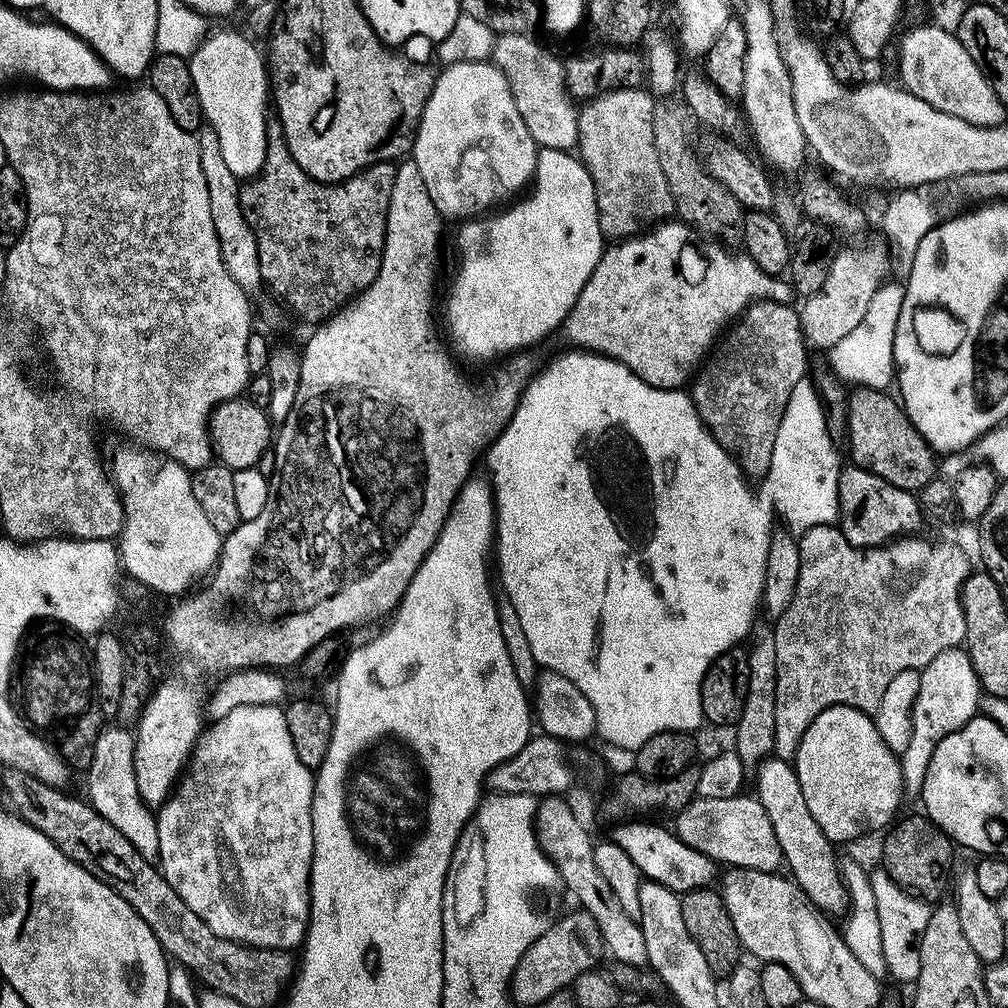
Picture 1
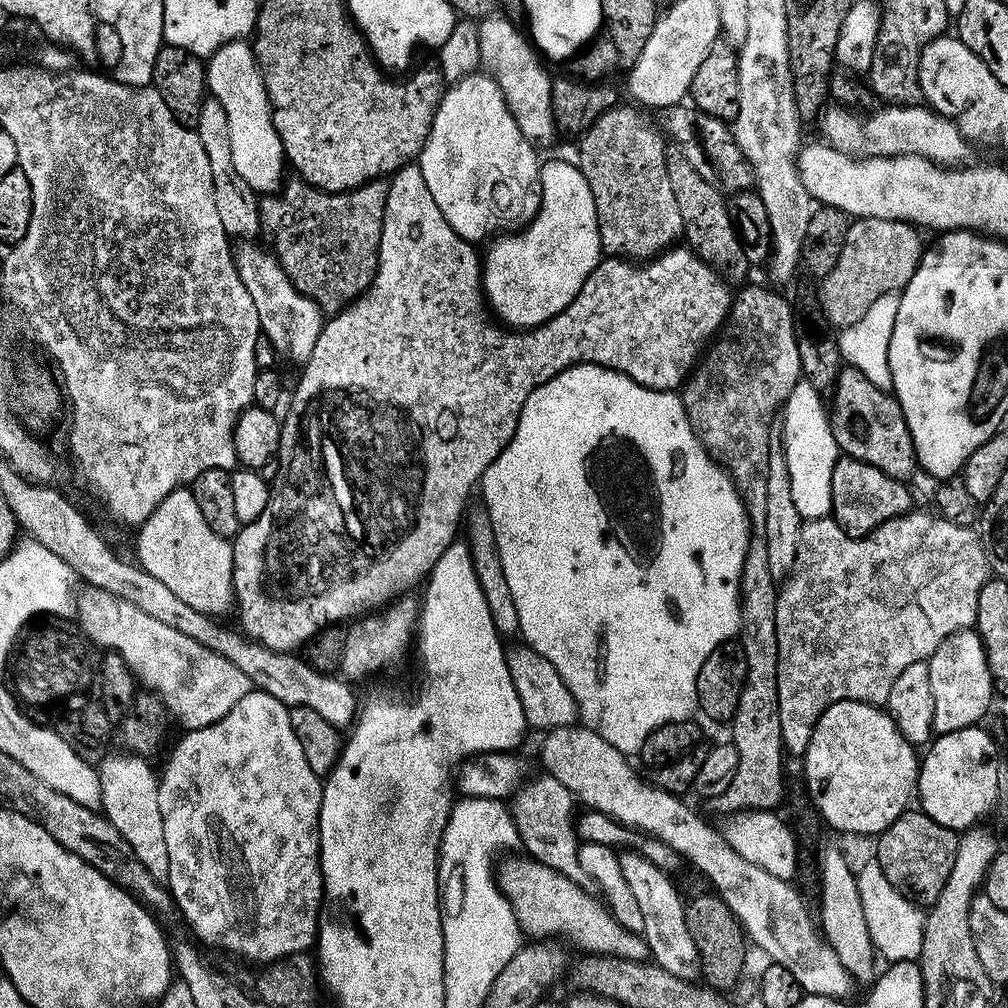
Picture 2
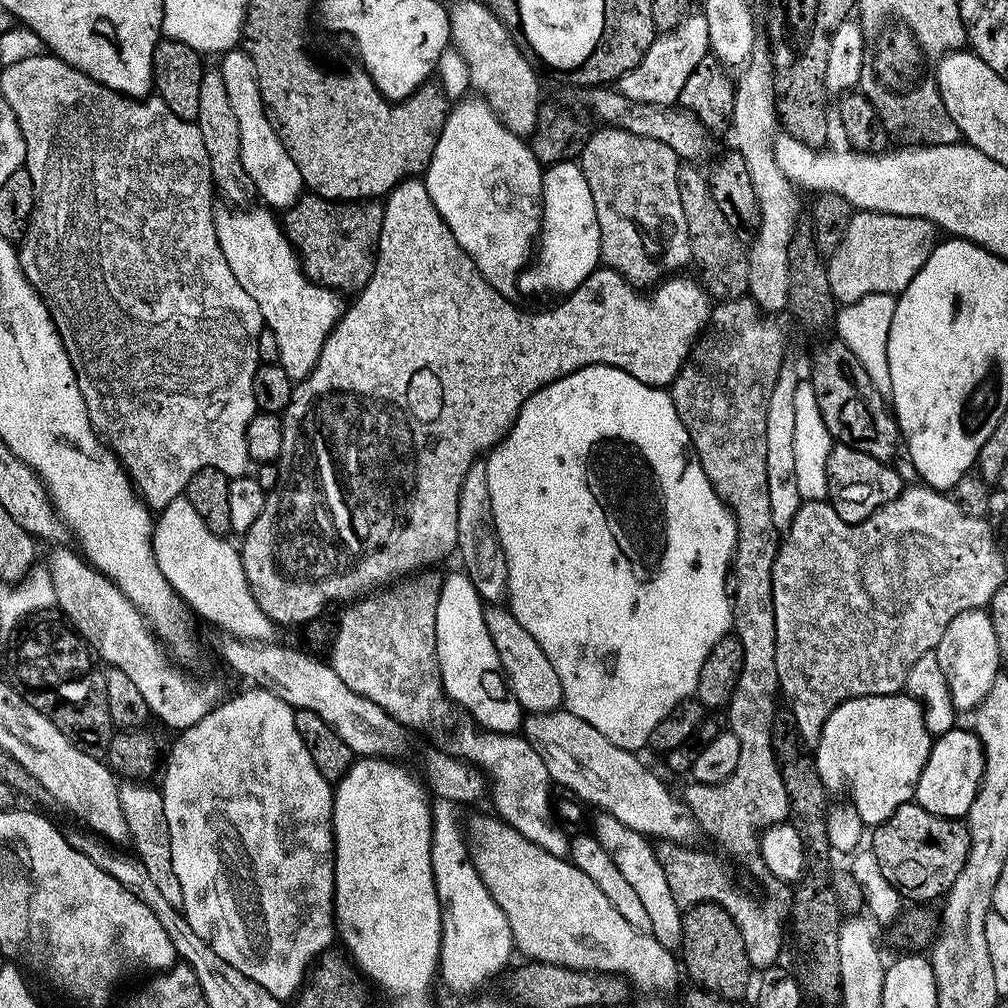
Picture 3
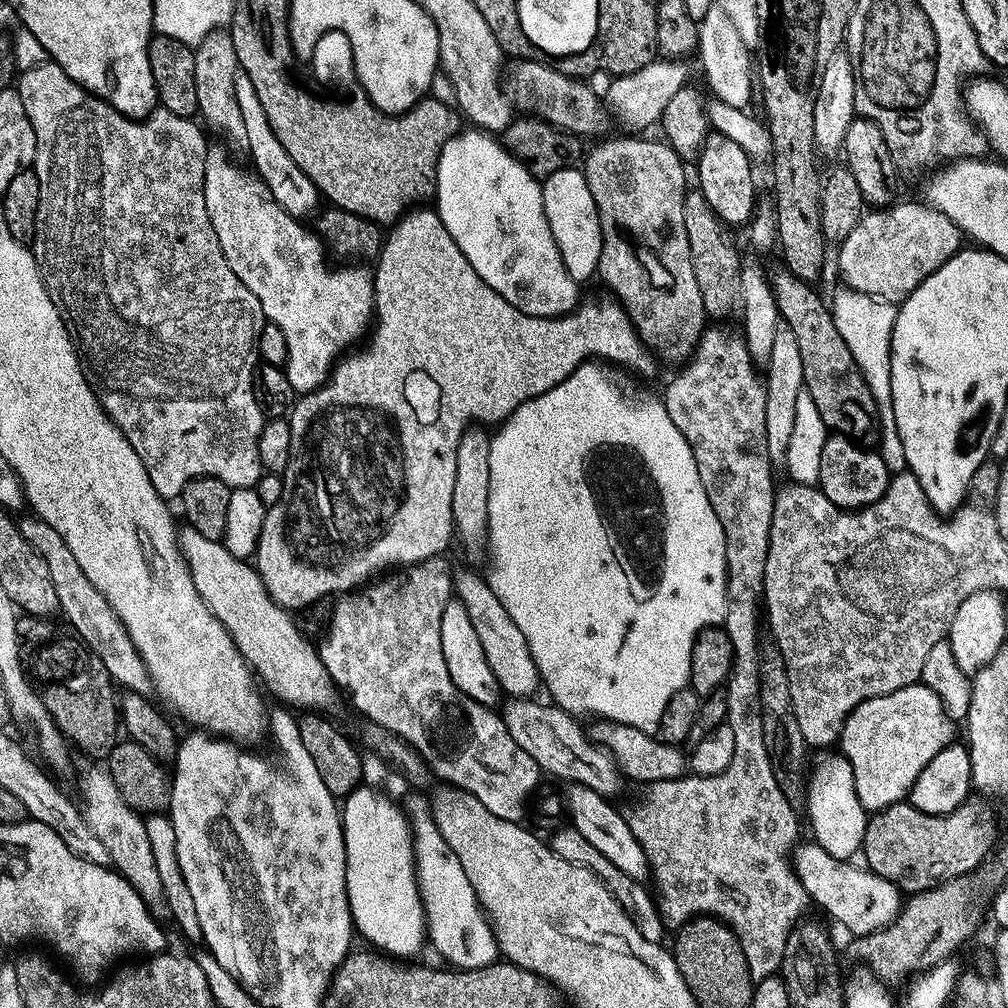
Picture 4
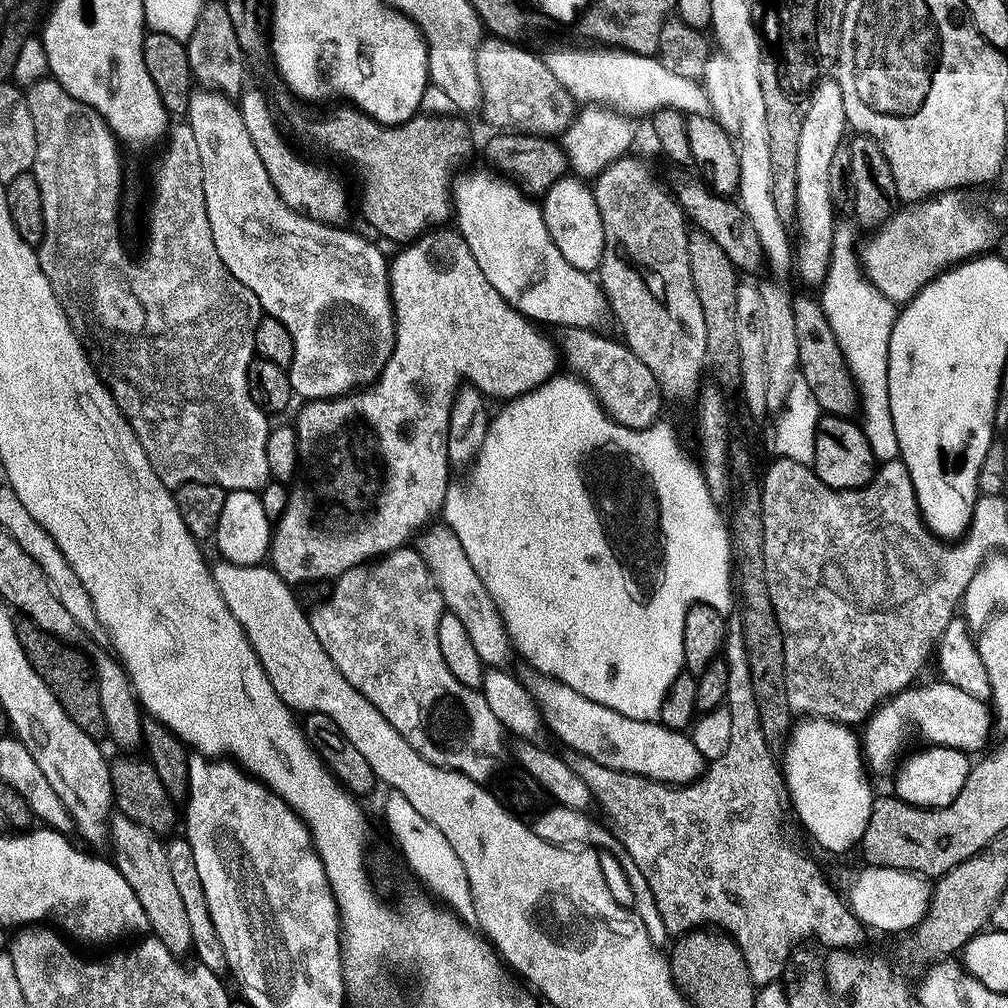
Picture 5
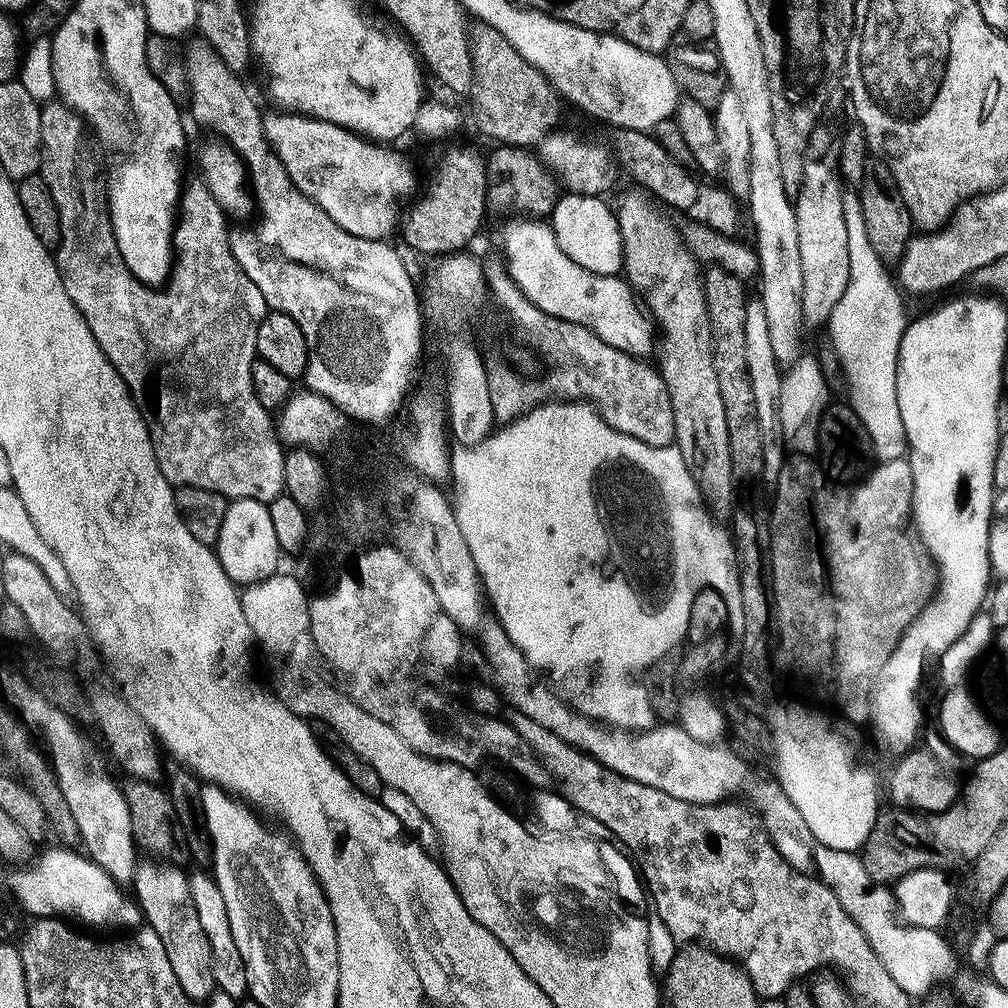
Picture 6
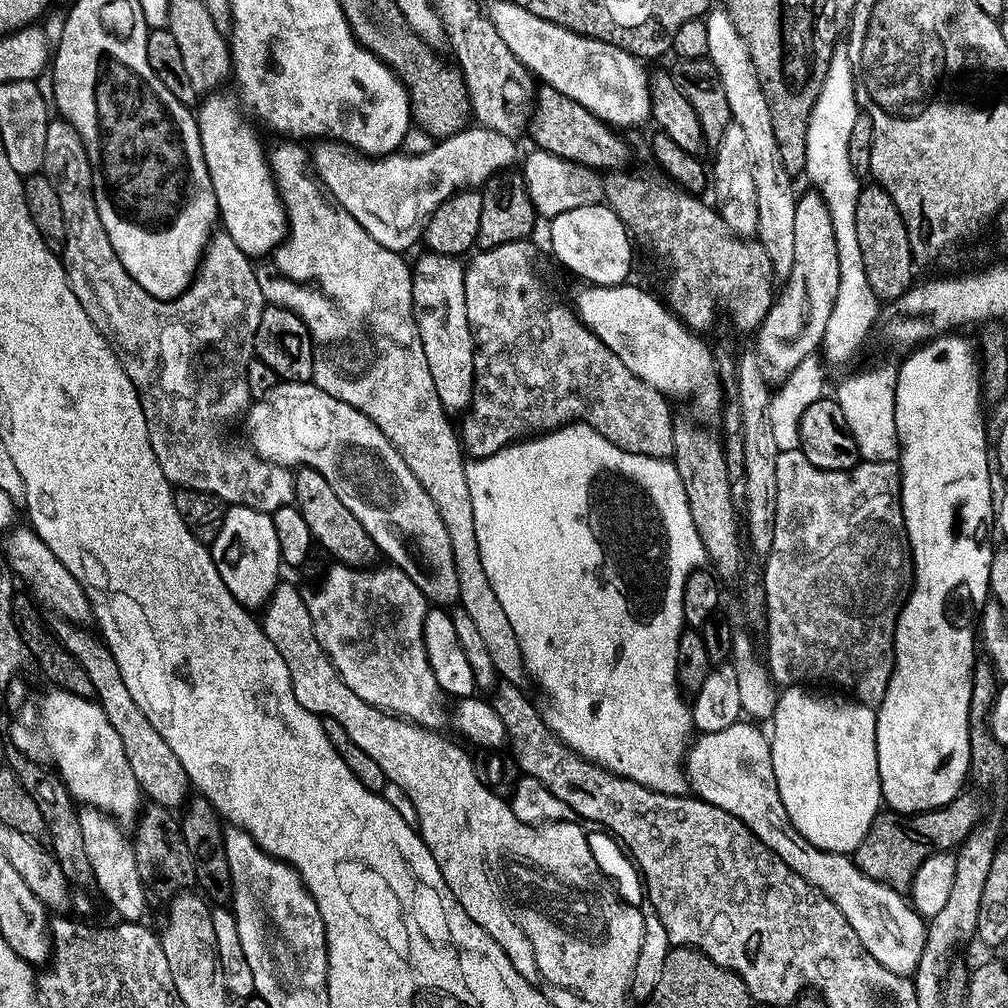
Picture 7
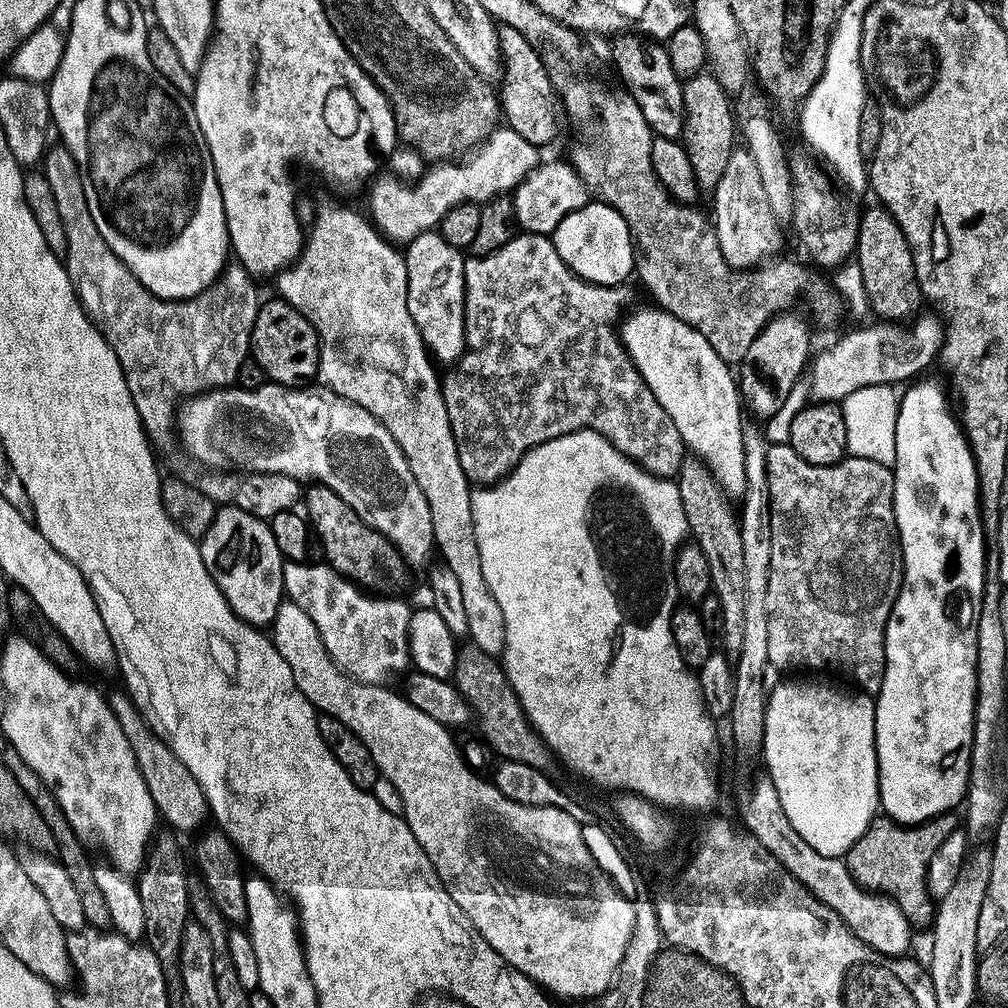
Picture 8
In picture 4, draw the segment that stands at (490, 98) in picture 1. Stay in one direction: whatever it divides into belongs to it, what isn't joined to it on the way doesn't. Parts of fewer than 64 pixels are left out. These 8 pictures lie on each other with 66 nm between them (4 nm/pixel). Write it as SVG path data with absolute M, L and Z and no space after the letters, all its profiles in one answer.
M484 130L471 131L459 131L441 147L440 157L437 158L434 211L442 218L446 230L450 230L450 238L454 238L458 250L466 254L470 266L478 270L478 278L482 278L486 286L498 290L506 302L518 306L518 310L526 314L564 316L581 299L581 285L566 270L550 230L541 181L495 135Z

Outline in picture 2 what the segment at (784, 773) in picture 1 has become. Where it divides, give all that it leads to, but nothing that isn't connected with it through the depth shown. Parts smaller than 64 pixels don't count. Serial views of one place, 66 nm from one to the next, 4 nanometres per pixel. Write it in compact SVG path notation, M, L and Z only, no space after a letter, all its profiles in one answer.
M825 847L819 853L820 916L818 924L828 944L837 952L838 958L849 972L853 981L871 985L877 975L877 953L873 949L871 936L867 930L866 917L863 914L862 902L859 900L857 873L848 865L848 860L836 848Z

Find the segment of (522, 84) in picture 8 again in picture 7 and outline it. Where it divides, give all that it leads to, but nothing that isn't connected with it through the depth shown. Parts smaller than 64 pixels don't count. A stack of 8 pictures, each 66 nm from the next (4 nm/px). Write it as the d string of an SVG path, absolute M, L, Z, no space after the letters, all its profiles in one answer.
M541 87L535 93L534 107L530 112L530 133L537 149L544 152L553 152L556 156L561 156L563 160L574 160L577 164L585 164L593 170L624 170L629 167L632 160L632 148L619 136L621 134L609 123L604 123L595 116L586 106L580 105L577 101L572 101L564 94L552 87Z

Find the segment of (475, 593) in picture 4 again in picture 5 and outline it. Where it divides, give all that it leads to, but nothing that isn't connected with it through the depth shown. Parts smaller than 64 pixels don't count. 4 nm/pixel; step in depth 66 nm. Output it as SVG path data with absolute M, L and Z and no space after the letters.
M443 522L433 523L419 540L419 554L426 562L432 580L442 594L445 609L455 614L462 626L466 626L466 634L470 634L470 643L474 646L480 661L488 668L504 668L507 660L514 656L512 641L508 638L500 611L490 598L490 592L486 590L482 578L478 578L478 570L470 566L470 558L466 558L462 542L458 542L452 529Z

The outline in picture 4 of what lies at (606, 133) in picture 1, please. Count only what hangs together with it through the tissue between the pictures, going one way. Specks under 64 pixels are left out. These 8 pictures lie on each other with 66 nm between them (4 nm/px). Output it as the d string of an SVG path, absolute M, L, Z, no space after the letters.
M624 135L628 136L589 147L582 160L582 171L600 219L602 250L598 276L604 279L608 287L605 289L627 310L640 339L649 346L660 347L666 359L684 362L692 355L706 327L704 303L694 278L694 262L690 258L690 242L686 242L686 221L682 215L686 164L663 139L639 140L636 137L639 135Z

